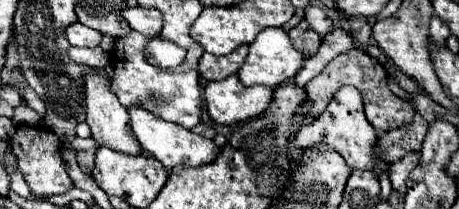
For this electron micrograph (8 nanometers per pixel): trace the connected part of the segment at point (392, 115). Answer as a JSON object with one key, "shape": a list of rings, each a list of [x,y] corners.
{"shape":[[[353,47],[351,51],[343,53],[343,55],[337,55],[333,61],[327,63],[327,67],[317,75],[313,77],[307,85],[305,85],[305,93],[307,93],[307,99],[305,103],[297,109],[299,115],[303,117],[309,117],[309,119],[315,119],[319,117],[325,107],[329,105],[331,97],[345,85],[351,85],[355,89],[359,89],[359,93],[363,95],[363,105],[365,105],[365,117],[367,121],[377,127],[377,131],[391,131],[391,129],[397,129],[401,125],[409,125],[413,123],[413,117],[415,117],[415,111],[411,109],[409,103],[405,103],[403,99],[399,99],[395,93],[391,93],[389,85],[387,85],[387,73],[385,69],[381,67],[381,63],[377,59],[373,59],[371,55],[367,55],[365,49],[361,47]]]}

